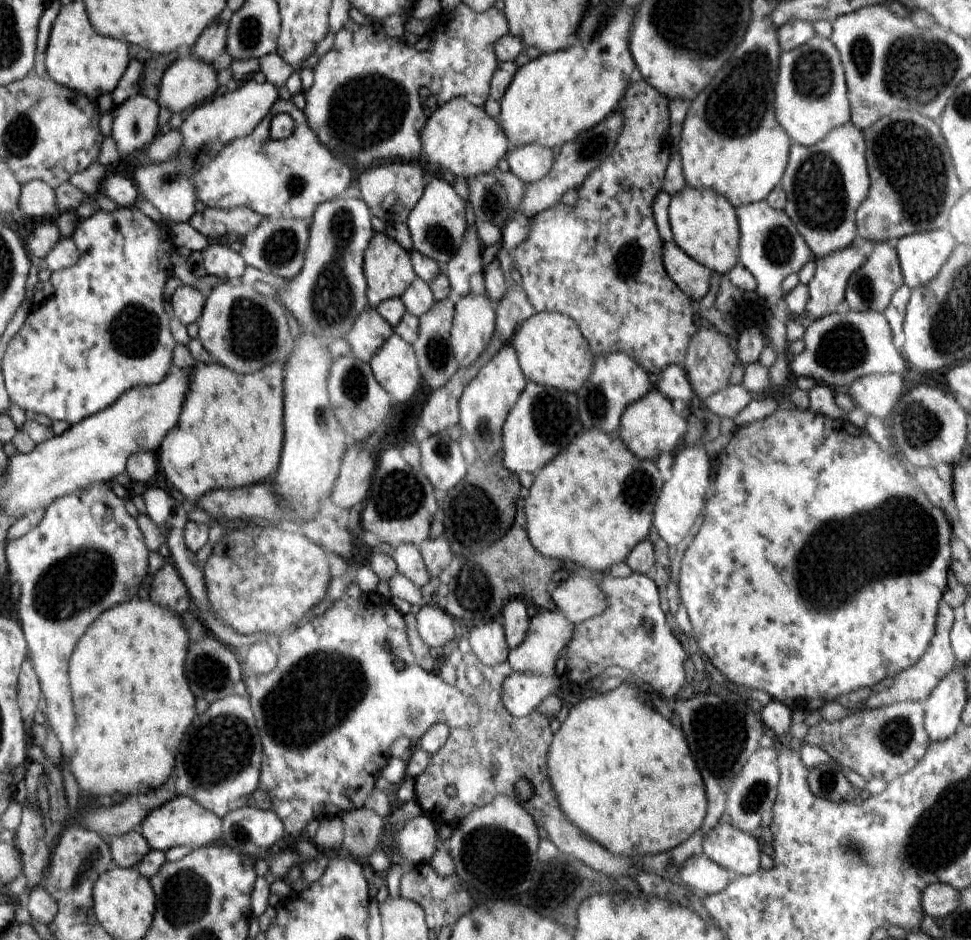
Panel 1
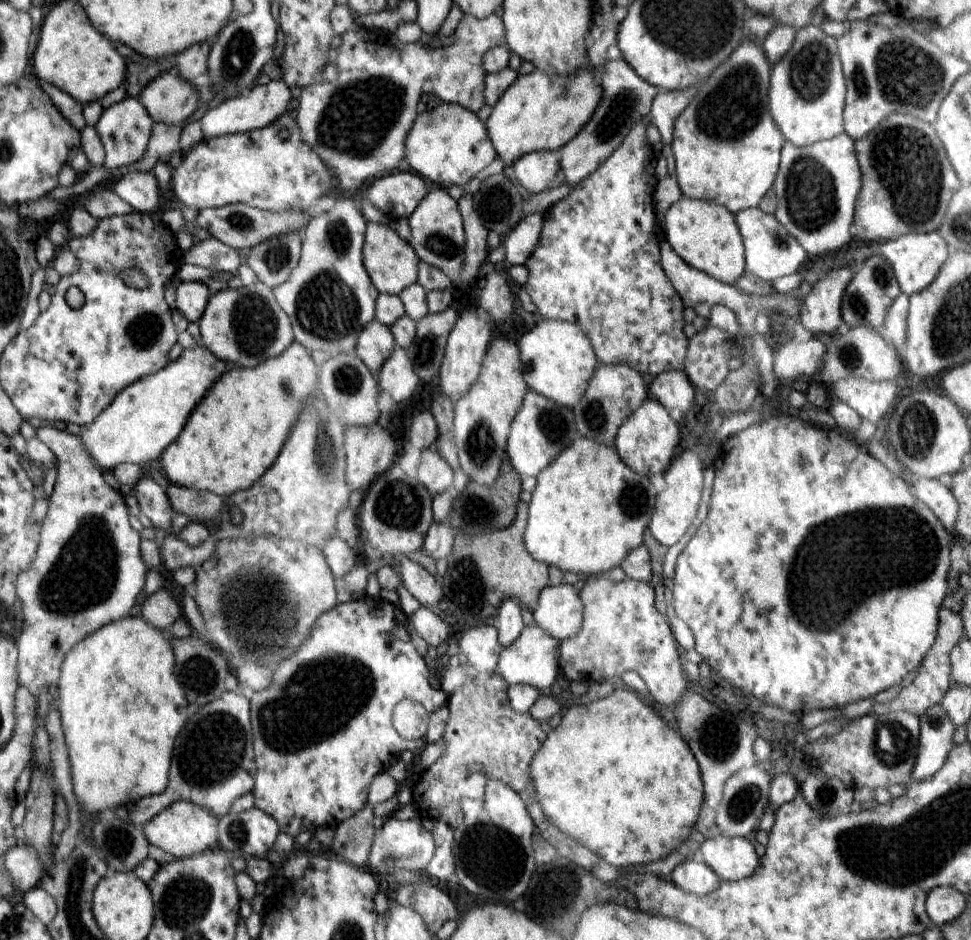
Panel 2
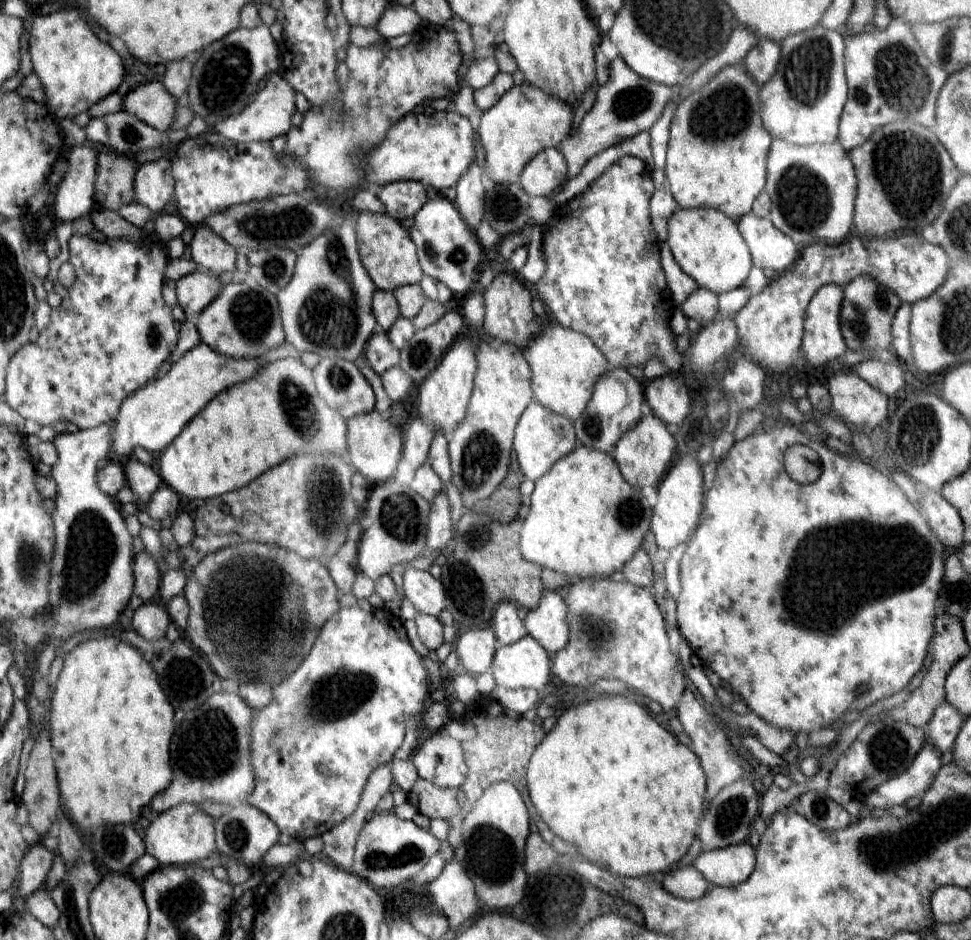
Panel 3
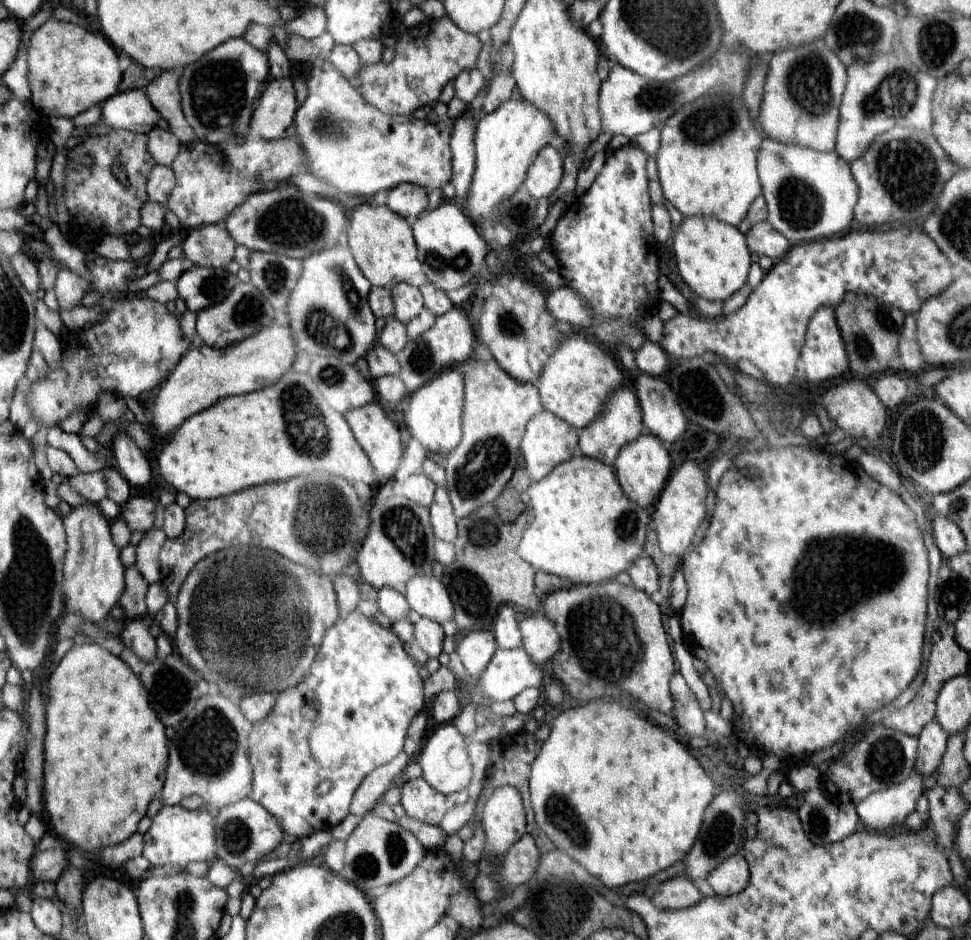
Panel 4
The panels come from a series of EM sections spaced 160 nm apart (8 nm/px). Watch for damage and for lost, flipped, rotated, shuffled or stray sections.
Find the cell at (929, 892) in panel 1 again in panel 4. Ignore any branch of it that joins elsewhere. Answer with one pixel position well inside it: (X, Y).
(950, 909)

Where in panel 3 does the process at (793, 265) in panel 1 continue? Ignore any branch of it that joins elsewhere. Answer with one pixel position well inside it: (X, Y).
(771, 249)

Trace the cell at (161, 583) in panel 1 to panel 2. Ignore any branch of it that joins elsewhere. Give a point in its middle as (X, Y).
(163, 609)

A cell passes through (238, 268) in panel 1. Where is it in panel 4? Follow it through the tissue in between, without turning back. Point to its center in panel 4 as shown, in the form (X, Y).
(209, 246)

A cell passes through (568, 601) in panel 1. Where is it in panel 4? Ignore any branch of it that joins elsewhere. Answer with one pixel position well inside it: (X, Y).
(539, 636)

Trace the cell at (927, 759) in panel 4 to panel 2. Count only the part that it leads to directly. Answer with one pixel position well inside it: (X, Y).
(961, 702)

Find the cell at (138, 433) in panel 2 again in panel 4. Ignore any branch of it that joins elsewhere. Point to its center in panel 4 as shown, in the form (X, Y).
(206, 375)

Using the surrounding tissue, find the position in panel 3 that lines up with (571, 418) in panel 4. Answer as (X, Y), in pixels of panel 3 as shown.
(571, 418)

